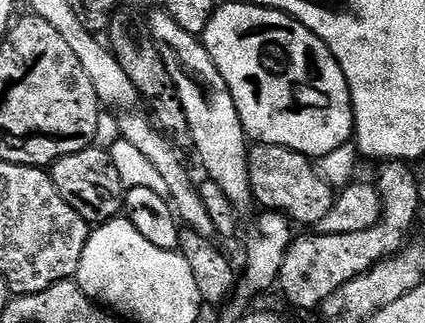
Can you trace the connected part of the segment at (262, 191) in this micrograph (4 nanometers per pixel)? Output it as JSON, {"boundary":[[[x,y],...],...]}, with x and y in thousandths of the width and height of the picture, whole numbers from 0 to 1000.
{"boundary":[[[602,443],[588,455],[586,567],[600,625],[624,650],[654,653],[689,693],[744,703],[784,641],[791,591],[758,548],[732,489],[668,452]]]}

